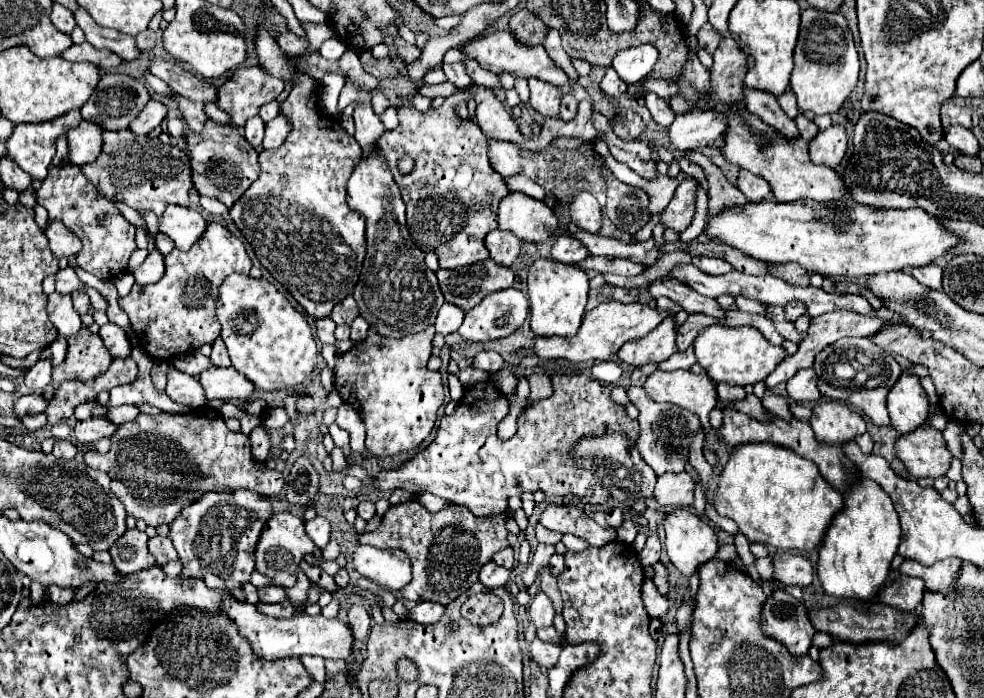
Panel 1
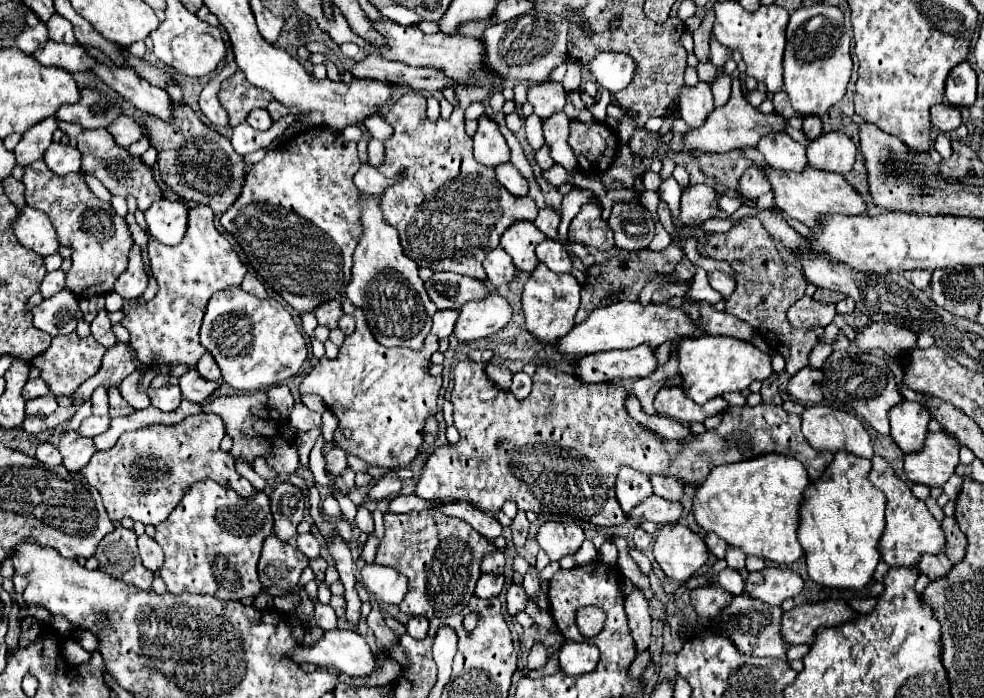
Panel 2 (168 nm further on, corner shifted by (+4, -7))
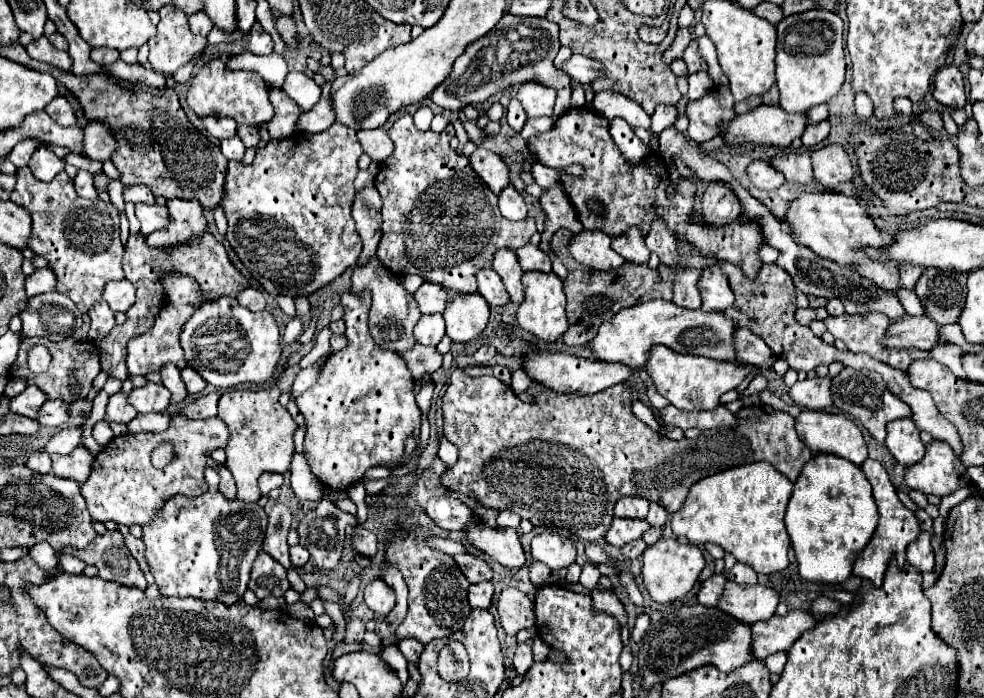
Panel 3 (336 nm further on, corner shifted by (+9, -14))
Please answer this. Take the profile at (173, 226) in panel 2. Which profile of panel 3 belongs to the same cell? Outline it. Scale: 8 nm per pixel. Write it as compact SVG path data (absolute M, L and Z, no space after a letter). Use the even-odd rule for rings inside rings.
M137 204L135 206L135 214L141 220L141 234L143 236L147 236L147 234L151 234L155 230L167 228L171 224L169 210L165 206L159 206L159 204L153 204L153 206Z

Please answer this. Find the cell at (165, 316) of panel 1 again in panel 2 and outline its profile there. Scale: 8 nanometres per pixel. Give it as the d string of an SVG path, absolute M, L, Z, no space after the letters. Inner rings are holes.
M208 205L188 207L188 229L180 245L168 247L150 239L148 253L152 273L158 281L158 295L138 307L132 307L132 301L124 301L124 311L128 315L122 325L130 333L130 345L136 351L138 361L148 367L166 363L194 367L206 353L198 341L198 331L210 297L220 289L242 283L246 267L226 237L214 227L214 213Z

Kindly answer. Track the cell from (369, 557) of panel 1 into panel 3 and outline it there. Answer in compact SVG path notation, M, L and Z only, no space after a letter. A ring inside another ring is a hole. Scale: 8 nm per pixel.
M375 578L375 580L367 582L363 592L365 592L365 604L373 612L377 612L381 616L389 614L391 608L395 606L395 592L393 592L393 588L389 584L385 584L381 578Z

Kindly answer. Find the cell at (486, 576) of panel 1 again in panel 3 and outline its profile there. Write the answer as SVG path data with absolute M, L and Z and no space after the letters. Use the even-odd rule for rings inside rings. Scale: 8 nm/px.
M479 582L469 588L471 608L489 608L491 598L493 598L493 584L491 582Z

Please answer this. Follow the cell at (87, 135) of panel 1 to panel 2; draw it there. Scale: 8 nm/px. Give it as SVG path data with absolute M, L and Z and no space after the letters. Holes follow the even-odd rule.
M52 143L44 153L44 163L48 169L52 169L56 175L68 175L80 171L80 151L72 149L70 145Z

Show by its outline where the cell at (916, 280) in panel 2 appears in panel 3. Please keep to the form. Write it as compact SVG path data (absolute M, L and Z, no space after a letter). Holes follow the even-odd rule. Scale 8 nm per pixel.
M899 264L899 282L903 288L907 290L913 290L919 276L923 274L923 268L919 266L913 266L913 264Z

